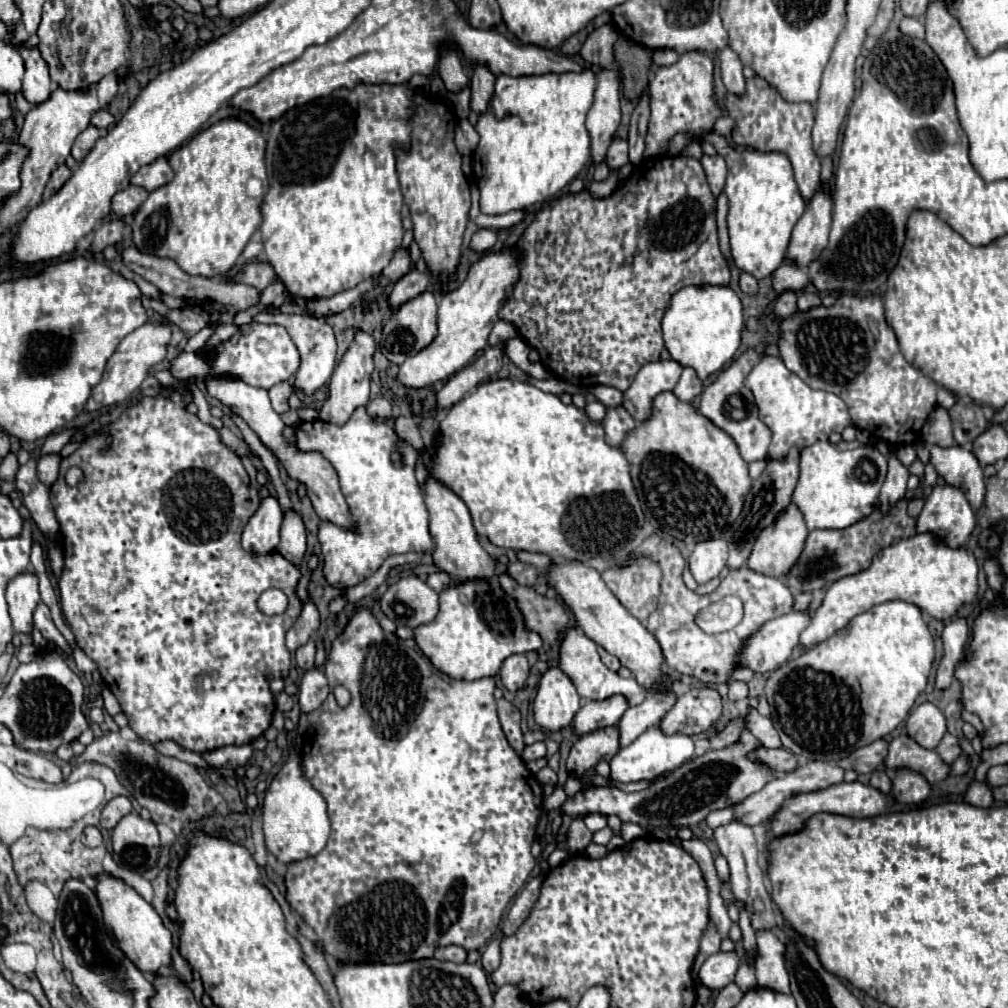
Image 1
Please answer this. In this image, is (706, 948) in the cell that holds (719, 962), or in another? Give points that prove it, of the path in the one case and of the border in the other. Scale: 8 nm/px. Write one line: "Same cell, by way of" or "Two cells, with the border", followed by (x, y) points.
Two cells, with the border (695, 978), (704, 961), (710, 955), (714, 955), (714, 953), (718, 953), (721, 950)

